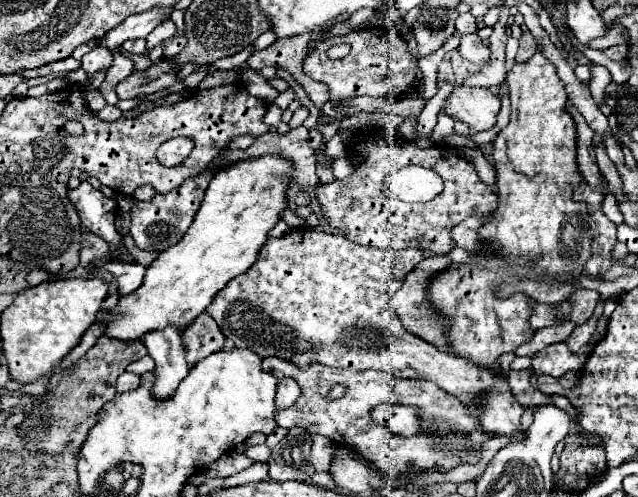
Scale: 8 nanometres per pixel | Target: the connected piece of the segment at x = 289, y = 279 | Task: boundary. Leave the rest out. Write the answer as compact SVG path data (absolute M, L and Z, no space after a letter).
M291 229L283 237L269 239L263 251L259 253L257 263L247 273L233 277L227 283L227 287L223 287L213 297L205 313L209 313L215 319L225 339L229 339L237 347L253 349L261 357L277 355L303 365L319 361L325 365L355 369L355 371L379 369L395 377L429 379L437 383L441 389L445 389L447 393L455 395L463 405L475 405L477 399L473 399L473 395L477 395L477 391L487 391L485 399L479 401L481 427L493 437L507 437L511 443L523 441L525 437L525 431L521 429L523 405L511 393L507 379L510 370L517 371L531 367L531 358L516 357L508 371L495 374L489 369L473 365L467 359L453 357L447 351L439 351L427 341L407 333L401 327L397 313L389 307L389 295L393 295L403 285L405 275L411 269L415 269L421 259L423 259L423 253L419 249L401 249L401 251L375 249L375 247L355 245L353 241L347 241L341 233L323 233L315 229Z

